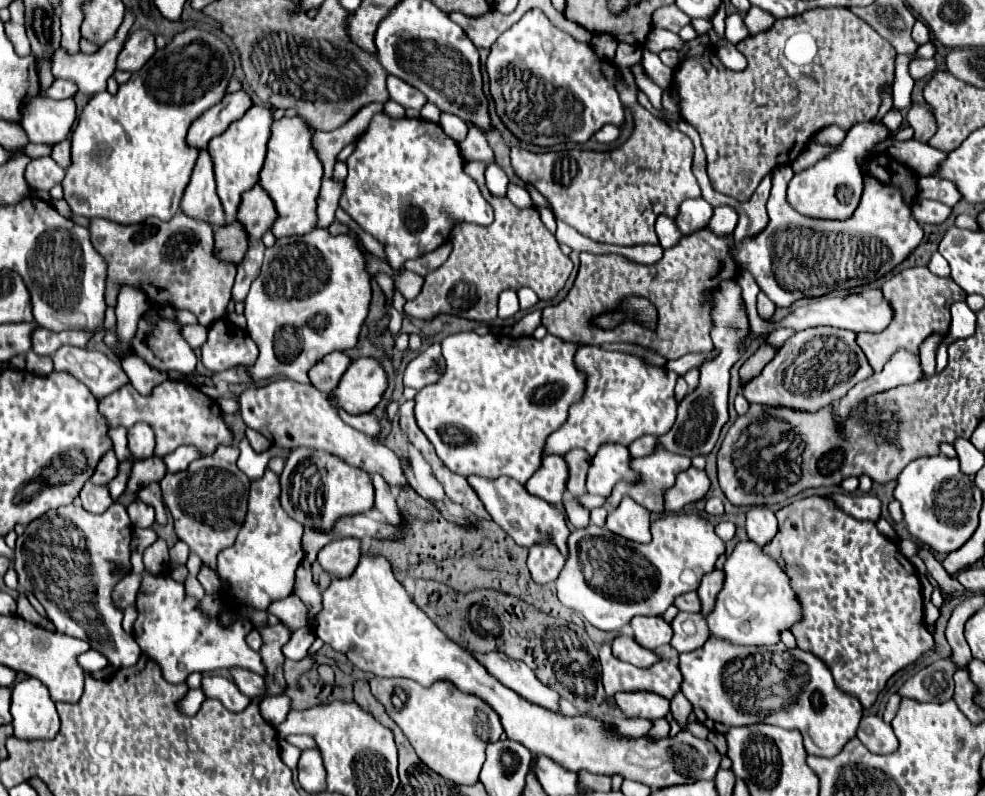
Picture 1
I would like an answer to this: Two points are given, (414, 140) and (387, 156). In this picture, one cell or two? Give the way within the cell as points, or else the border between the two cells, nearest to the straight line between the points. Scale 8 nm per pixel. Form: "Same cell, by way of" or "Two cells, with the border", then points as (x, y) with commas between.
Same cell, by way of (409, 167)

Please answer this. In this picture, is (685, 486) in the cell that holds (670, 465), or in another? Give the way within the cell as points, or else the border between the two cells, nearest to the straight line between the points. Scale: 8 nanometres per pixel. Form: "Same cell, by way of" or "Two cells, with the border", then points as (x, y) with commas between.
Two cells, with the border (666, 513), (666, 508), (664, 505), (665, 492), (675, 485), (677, 474), (680, 474), (682, 471), (688, 470), (690, 467), (692, 467)

